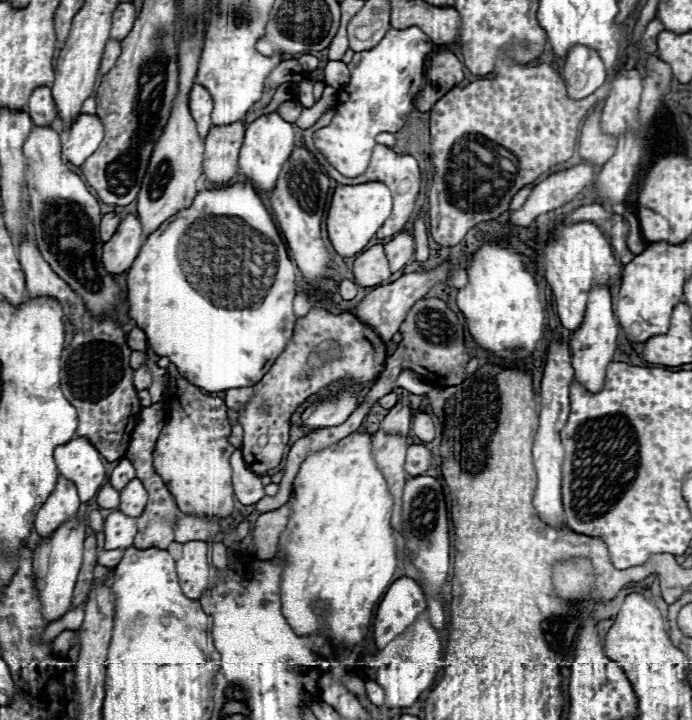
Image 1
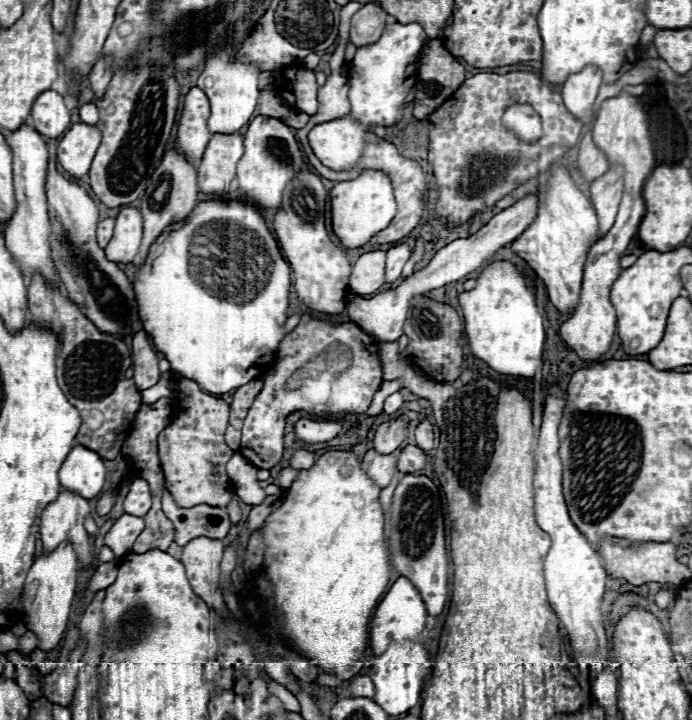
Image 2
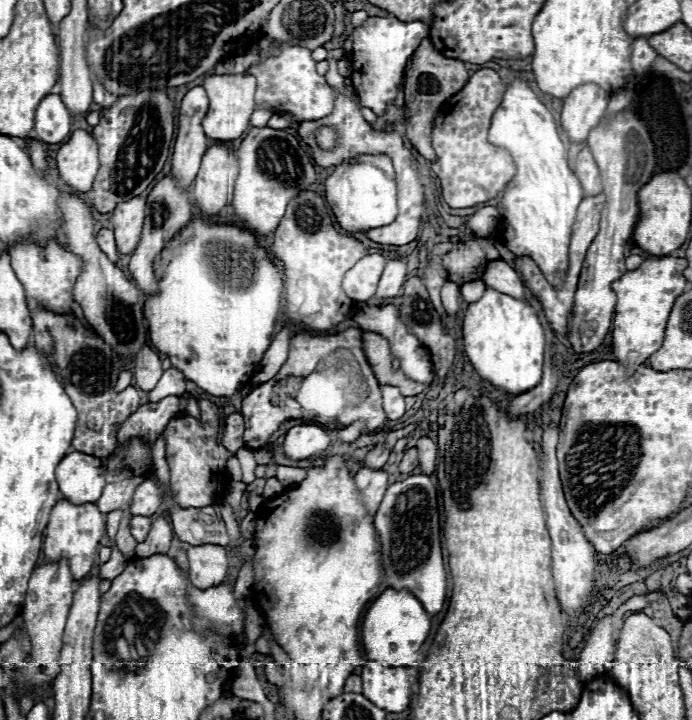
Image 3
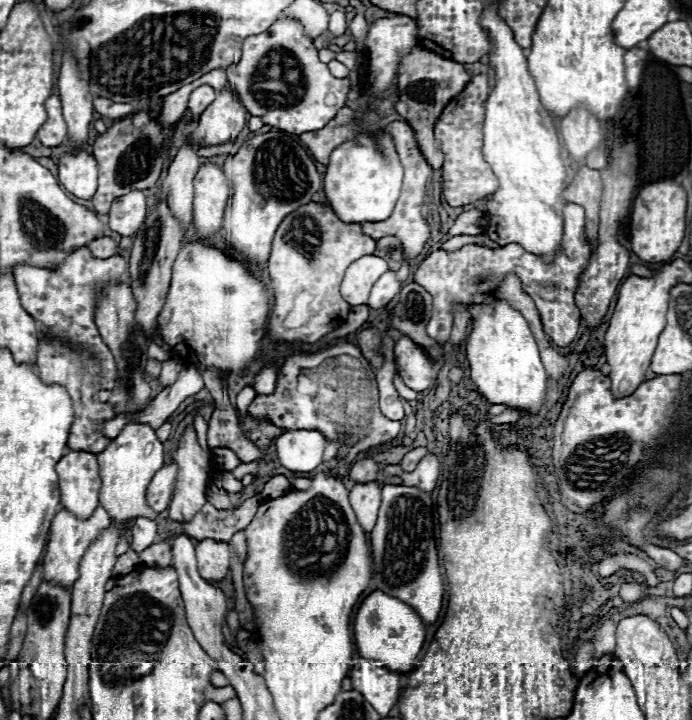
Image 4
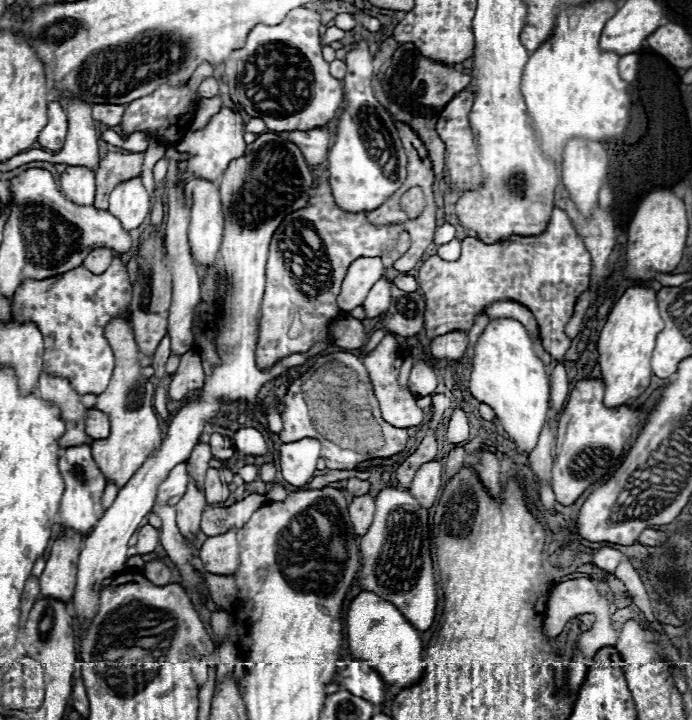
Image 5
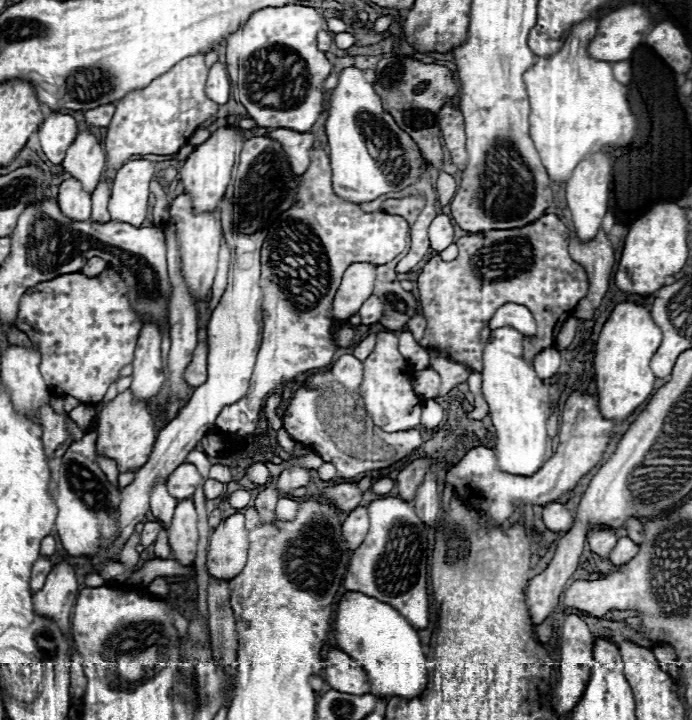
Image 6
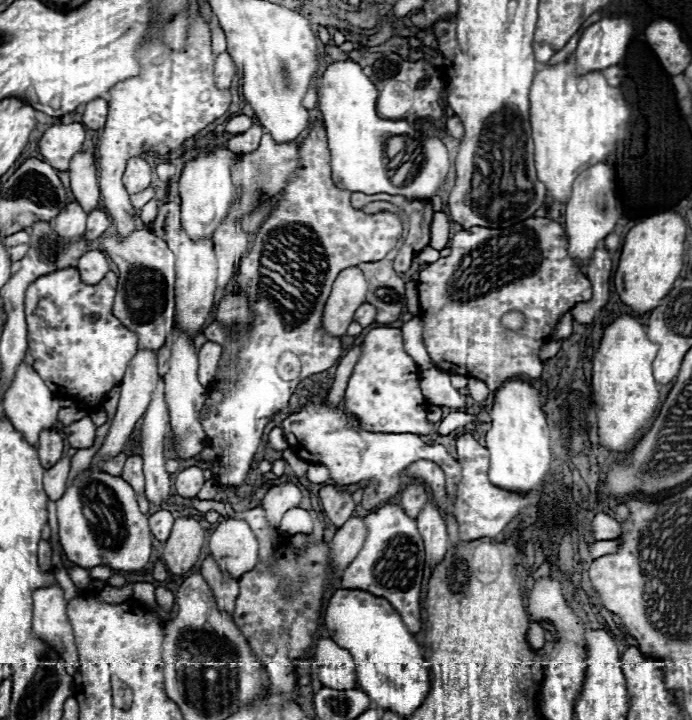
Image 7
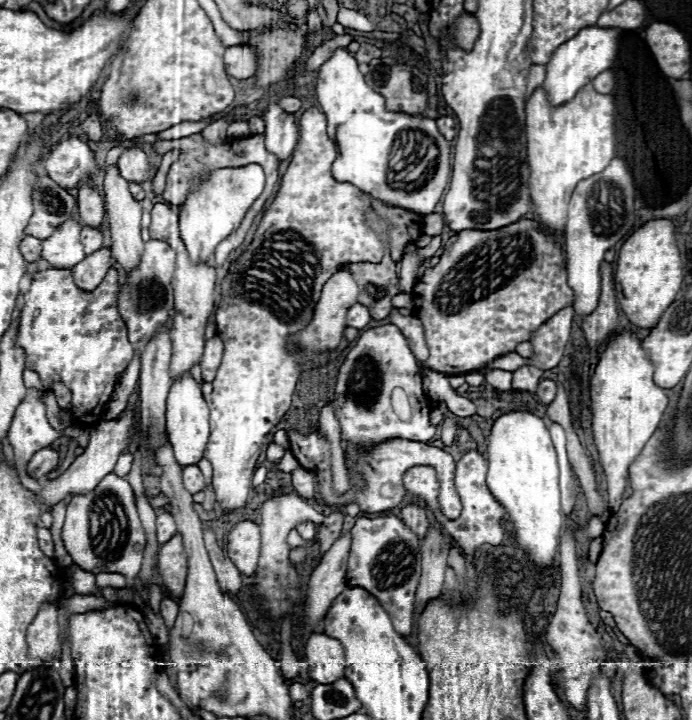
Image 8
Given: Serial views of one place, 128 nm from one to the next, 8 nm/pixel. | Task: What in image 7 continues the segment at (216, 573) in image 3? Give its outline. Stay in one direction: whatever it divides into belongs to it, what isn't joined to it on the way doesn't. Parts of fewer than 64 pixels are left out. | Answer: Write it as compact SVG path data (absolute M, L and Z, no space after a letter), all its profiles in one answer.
M228 518L210 536L210 554L220 570L240 578L258 562L258 540L246 520Z

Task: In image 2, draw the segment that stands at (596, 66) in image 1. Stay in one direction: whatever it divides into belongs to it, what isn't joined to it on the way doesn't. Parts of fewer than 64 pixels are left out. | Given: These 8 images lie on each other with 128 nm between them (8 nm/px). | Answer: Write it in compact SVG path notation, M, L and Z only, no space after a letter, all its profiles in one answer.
M584 66L580 72L568 76L562 84L562 98L570 114L574 114L584 124L594 120L594 100L598 96L598 88L602 84L602 72L596 66Z

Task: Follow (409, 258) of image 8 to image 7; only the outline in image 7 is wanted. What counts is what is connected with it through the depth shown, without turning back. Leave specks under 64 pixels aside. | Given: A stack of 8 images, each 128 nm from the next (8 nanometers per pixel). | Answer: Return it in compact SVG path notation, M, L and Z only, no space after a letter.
M428 246L428 248L424 248L424 250L414 258L414 262L416 262L416 264L428 264L428 262L434 262L434 260L438 260L438 258L440 258L440 252Z

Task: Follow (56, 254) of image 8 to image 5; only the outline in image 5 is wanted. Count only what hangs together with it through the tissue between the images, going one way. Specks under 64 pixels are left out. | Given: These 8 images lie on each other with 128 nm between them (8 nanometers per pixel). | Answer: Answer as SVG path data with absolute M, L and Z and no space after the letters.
M68 166L60 176L60 190L74 204L92 206L96 192L94 172L84 166Z

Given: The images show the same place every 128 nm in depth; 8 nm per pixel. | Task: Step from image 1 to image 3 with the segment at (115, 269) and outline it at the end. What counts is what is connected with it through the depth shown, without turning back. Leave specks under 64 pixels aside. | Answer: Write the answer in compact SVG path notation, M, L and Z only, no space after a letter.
M132 198L116 206L112 212L112 230L116 236L116 248L120 254L132 254L140 242L142 222L144 222L144 204L142 198Z

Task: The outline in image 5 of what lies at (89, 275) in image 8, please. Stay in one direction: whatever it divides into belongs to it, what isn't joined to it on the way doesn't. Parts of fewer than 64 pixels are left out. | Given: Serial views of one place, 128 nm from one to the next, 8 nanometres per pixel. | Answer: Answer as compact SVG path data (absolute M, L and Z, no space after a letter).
M96 248L86 256L84 266L94 274L102 274L110 266L112 256L114 256L114 252L110 248Z

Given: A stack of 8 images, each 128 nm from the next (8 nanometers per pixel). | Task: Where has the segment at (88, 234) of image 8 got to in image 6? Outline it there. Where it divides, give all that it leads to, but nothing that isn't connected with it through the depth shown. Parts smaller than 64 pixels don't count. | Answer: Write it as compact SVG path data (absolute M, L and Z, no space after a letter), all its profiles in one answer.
M108 176L102 178L96 186L96 190L92 192L92 220L94 222L108 222L110 214L106 214L106 206L110 200L110 186L108 186Z

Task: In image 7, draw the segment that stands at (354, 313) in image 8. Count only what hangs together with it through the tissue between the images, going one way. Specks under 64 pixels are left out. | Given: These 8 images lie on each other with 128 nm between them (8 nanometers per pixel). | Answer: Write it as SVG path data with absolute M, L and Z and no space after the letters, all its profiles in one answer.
M364 302L364 304L356 310L354 320L356 320L358 324L362 324L362 326L370 326L370 324L376 320L376 308L374 308L372 304Z

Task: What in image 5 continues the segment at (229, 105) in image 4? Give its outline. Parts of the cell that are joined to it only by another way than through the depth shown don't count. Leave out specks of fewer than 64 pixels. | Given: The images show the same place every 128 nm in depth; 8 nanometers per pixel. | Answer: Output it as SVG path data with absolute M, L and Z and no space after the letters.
M224 106L218 114L214 114L210 118L210 122L200 128L200 130L190 130L182 136L182 140L174 146L178 152L190 152L192 156L188 158L188 164L186 164L186 170L188 174L192 176L200 176L200 178L206 178L206 180L212 180L212 182L218 182L224 168L228 166L228 162L232 158L240 158L244 154L244 148L246 148L246 142L244 142L244 122L242 122L242 116L238 112L234 112L232 108Z

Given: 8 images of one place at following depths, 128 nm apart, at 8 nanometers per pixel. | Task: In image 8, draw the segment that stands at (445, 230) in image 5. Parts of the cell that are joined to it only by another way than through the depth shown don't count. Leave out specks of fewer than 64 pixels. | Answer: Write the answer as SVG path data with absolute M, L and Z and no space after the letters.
M432 212L432 214L424 216L424 234L428 234L428 236L440 236L442 228L444 228L442 214Z

